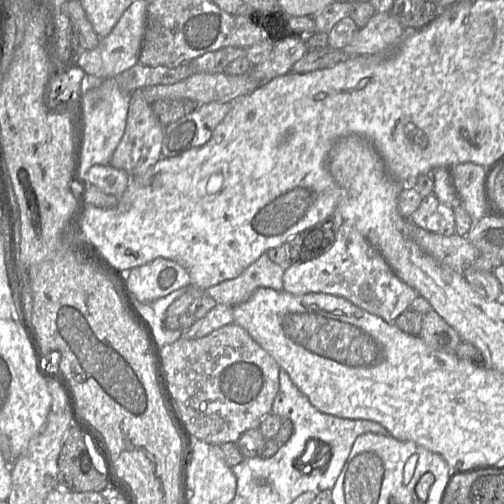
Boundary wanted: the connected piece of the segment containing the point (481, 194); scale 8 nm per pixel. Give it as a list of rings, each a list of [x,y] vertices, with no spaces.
[[[460,163],[448,169],[457,203],[475,223],[485,215],[494,215],[494,207],[488,206],[486,197],[485,167],[474,163]]]

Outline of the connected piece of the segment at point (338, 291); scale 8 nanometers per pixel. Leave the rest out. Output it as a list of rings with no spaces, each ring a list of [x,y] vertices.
[[[348,224],[335,227],[334,243],[320,257],[303,263],[288,264],[282,281],[282,291],[286,293],[291,295],[324,293],[340,296],[387,323],[393,323],[418,297],[417,292],[393,272],[367,239]]]

